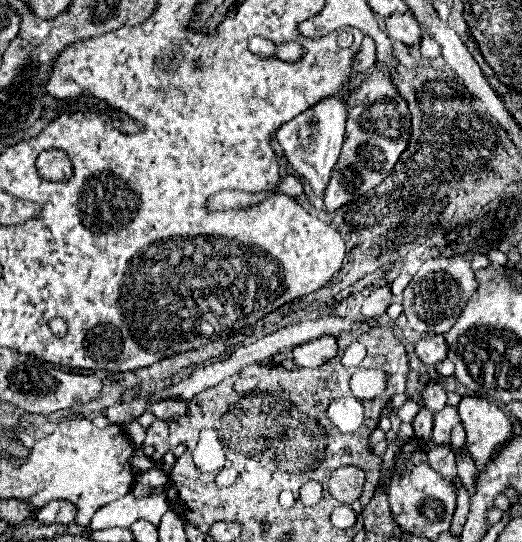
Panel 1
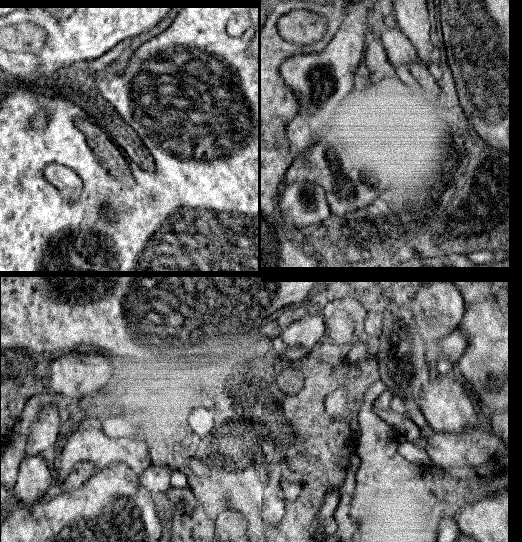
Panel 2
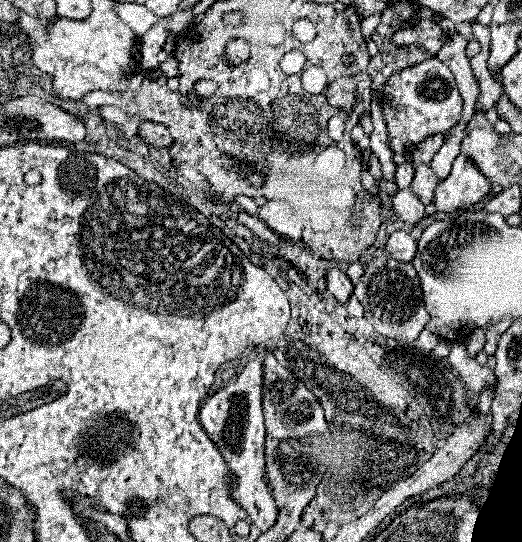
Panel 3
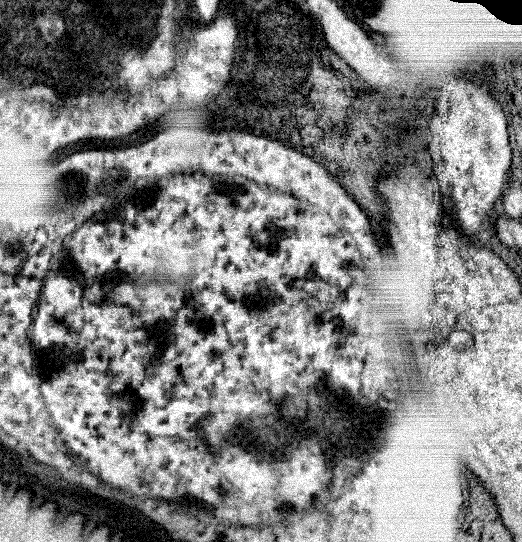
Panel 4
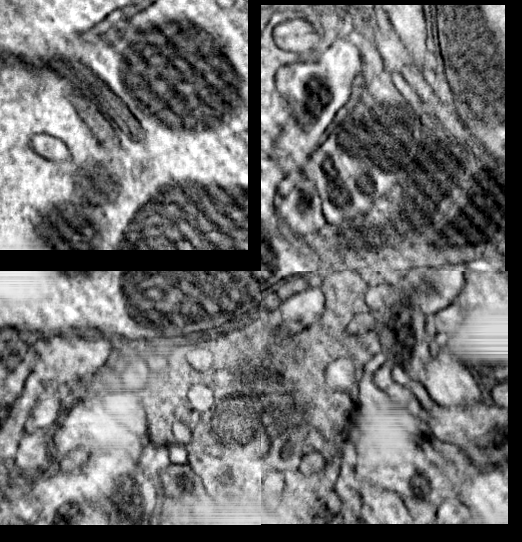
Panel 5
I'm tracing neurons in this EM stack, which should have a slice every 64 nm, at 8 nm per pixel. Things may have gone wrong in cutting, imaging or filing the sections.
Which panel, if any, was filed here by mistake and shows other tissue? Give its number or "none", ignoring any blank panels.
4

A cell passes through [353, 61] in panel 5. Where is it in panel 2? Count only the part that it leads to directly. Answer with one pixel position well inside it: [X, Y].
[322, 80]

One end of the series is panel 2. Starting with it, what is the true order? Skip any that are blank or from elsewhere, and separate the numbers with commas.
2, 5, 3, 1

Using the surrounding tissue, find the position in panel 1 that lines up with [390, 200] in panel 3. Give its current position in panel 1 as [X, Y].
[414, 391]

